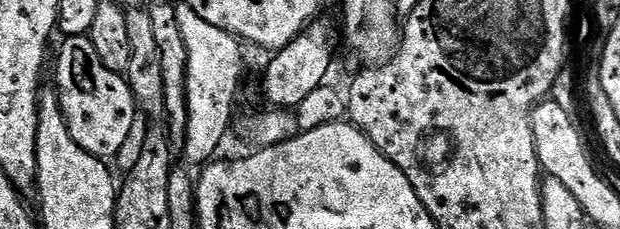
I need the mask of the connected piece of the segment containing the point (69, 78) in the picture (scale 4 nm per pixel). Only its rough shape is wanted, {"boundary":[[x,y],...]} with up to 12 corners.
{"boundary":[[91,36],[64,37],[54,90],[74,143],[109,159],[136,96]]}

